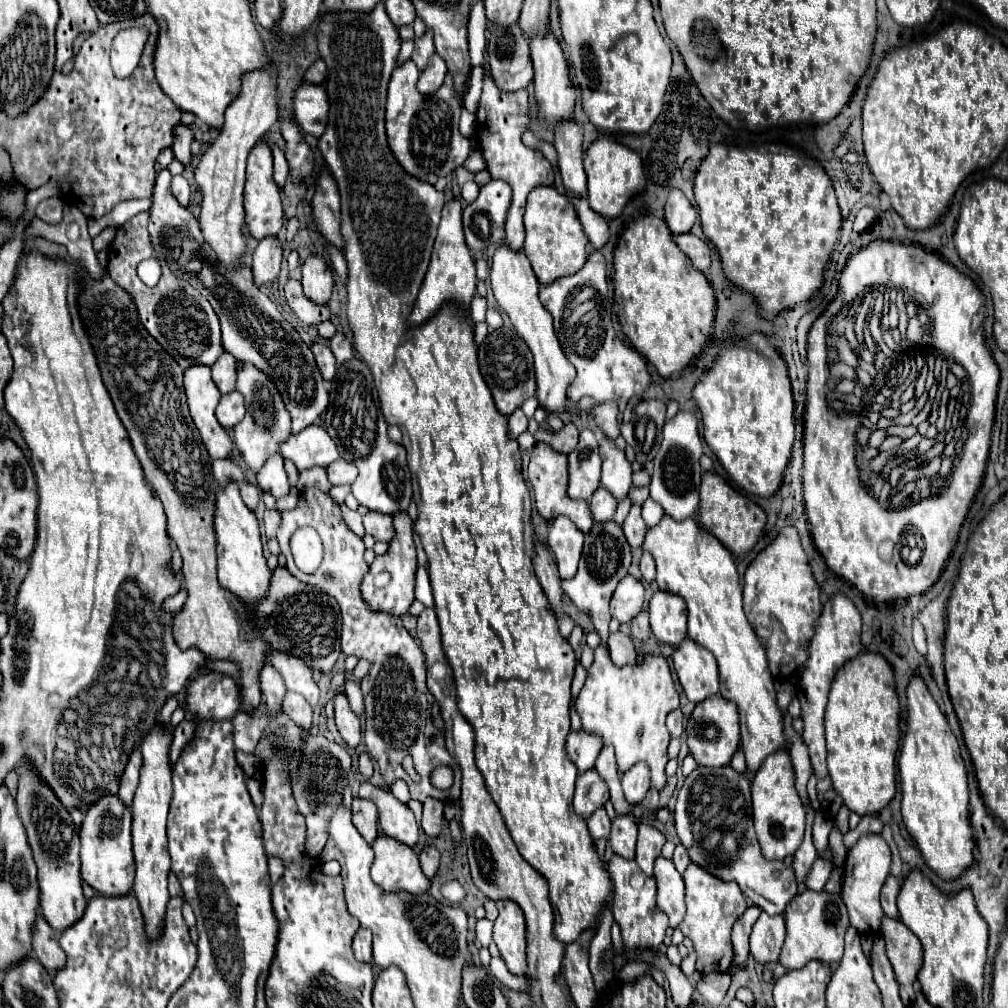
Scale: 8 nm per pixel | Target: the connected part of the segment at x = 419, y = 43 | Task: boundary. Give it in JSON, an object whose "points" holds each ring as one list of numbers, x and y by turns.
{"points":[[426,29,426,33,422,37,414,39,414,53,412,53,412,61,416,63,418,69,424,69,430,55,434,53,434,37,430,33,430,29]]}

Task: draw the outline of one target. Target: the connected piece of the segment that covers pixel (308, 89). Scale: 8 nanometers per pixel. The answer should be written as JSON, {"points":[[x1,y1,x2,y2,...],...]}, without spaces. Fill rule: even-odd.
{"points":[[302,85,294,97,294,119,308,135,316,139,324,133,328,121,328,95,322,85]]}

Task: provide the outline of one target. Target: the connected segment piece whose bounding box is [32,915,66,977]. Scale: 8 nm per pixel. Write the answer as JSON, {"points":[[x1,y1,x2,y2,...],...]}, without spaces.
{"points":[[38,915,36,927,34,927,34,957,44,965,44,969,54,977,54,969,62,969,66,965,66,955,62,953,62,947,58,945,56,931]]}

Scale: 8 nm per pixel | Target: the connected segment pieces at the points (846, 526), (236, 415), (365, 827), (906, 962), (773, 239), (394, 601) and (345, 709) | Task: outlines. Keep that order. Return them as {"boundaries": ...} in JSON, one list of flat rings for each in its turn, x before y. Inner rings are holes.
{"boundaries":[[[872,241,868,247,864,247,864,249,858,249,850,259,848,259,848,263,846,263,846,267,844,267,844,271,842,271,842,279,840,279,840,289,838,289,838,295,836,295,836,299,828,305,828,309,814,321,814,325,810,327,810,333,808,333,808,365,810,365,810,373,808,373,808,389,806,389,806,423,804,423,804,471,802,471,802,489,804,489,804,503,806,503,806,513,808,513,808,521,810,521,810,533,812,533,812,537,814,537,814,545,816,545,816,549,820,551,820,555,824,557,824,561,826,561,826,565,838,575,838,577,842,577,844,581,848,581,850,585,854,585,866,599,870,599,870,601,874,601,874,603,892,603,892,601,898,601,898,599,908,599,908,597,912,597,912,595,922,595,922,593,926,593,936,581,938,581,938,577,940,577,940,573,942,573,942,569,946,567,946,561,948,561,948,557,950,557,950,553,952,553,952,549,954,549,954,545,958,543,958,535,960,535,960,527,962,527,962,523,964,523,964,519,966,519,966,515,968,515,968,511,970,511,970,505,972,505,972,501,974,501,974,497,976,497,976,493,978,493,978,489,980,489,980,485,982,485,982,475,984,475,984,467,986,467,986,459,988,459,988,449,990,449,990,435,992,435,992,425,994,425,994,401,996,401,996,391,998,391,998,379,1000,379,1000,371,998,371,998,367,996,367,996,363,994,363,994,359,992,359,992,355,990,355,990,351,988,351,988,347,986,347,986,343,984,343,984,329,982,329,982,321,984,321,984,317,982,317,982,305,984,305,984,295,980,293,980,289,966,277,966,275,962,275,962,273,958,273,950,263,946,263,940,255,936,255,936,253,928,253,928,251,924,251,920,245,904,245,904,243,890,243,890,241],[876,287,886,287,886,289,896,289,896,291,902,291,902,293,908,293,910,295,910,299,912,301,916,301,916,305,918,307,922,307,922,309,926,309,928,311,928,315,930,315,930,319,932,319,932,347,936,347,942,355,944,355,944,359,948,359,950,361,950,365,960,365,962,367,962,371,964,371,964,375,962,377,958,377,958,379,964,379,966,383,964,385,958,385,958,391,962,391,962,393,958,393,958,397,952,397,952,407,968,407,968,417,966,417,966,429,968,429,968,439,964,441,964,449,962,449,962,453,960,453,960,457,954,461,954,469,952,469,952,477,950,477,950,481,948,481,948,485,946,485,946,489,942,487,940,489,940,495,932,495,932,497,926,497,926,499,922,499,922,503,906,503,904,507,900,507,900,509,894,509,894,511,888,511,888,509,884,509,864,487,862,487,862,481,860,481,860,475,858,475,858,467,856,467,856,435,854,435,854,429,848,425,848,419,840,419,834,411,830,411,828,409,828,403,826,403,826,385,828,385,828,359,826,359,826,351,828,351,828,343,826,343,826,339,828,339,828,333,826,333,826,325,830,325,832,323,832,319,840,313,840,309,842,307,846,307,846,305,852,305,858,297,862,299,864,297,864,293,866,291,870,291,870,289,876,289],[904,537,920,537,922,541,924,541,924,549,922,549,922,557,920,557,920,561,916,563,916,565,906,565,902,559,900,559,900,553,898,553,898,549,896,547,902,547,900,543,902,543,902,539],[886,541,892,541,894,543,894,555,892,555,892,559,890,561,884,561,882,557,880,557,880,545,882,543,886,543]],[[230,391,220,397,216,407,216,419,224,429,232,429,244,417,244,399,238,391]],[[354,797,352,799,352,819,358,829,358,833,368,841,374,843,378,835,378,825,376,825,376,805,368,799]],[[890,917,882,919,880,933,886,941,888,959,900,983,900,997,906,1005,912,1005,916,997,914,985,918,981,918,971,922,965,922,945,902,921,894,921]],[[766,143,762,147,752,145,736,146,736,145,712,145,708,157,702,161,698,175,696,175,696,183,694,183,694,193,696,193,696,203,698,203,698,211,700,211,700,221,702,221,702,229,704,235,714,243,718,255,720,255,720,263,722,263,722,271,726,275,726,279,740,287,742,291,750,293,756,303,758,303,758,315,764,319,774,319,780,311,792,309,794,305,808,301,816,291,822,289,824,283,824,267,834,251,836,239,838,239,838,229,842,225,842,215,840,215,840,207,836,201,836,193,832,187,832,181,828,179,828,175,824,173,824,169,820,167,820,163,816,163,814,159,802,155,798,149,788,147,782,143]],[[398,513,394,515,394,525,398,525,398,535,392,539,390,549,386,555,376,557,366,573,366,579,362,579,362,599,370,609,382,611,382,613,392,613,392,615,406,615,412,601,414,601,414,573,416,573,416,549,412,541,412,521,408,513],[378,573,388,573,390,581,382,587,376,587,374,579]],[[334,695,334,707,336,707,336,725,338,731,342,735,342,739,350,745,350,747,358,747,360,739,362,739,362,727,360,727,360,719,356,717,356,713,350,709,348,699,344,695]]]}

